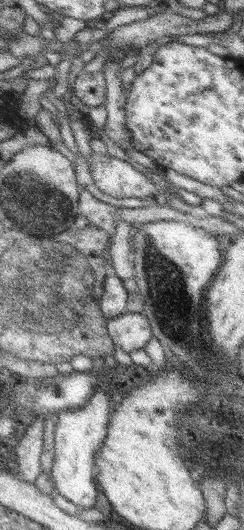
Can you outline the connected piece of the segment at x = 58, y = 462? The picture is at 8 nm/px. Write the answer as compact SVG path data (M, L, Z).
M99 388L87 400L85 406L64 410L57 414L54 426L54 455L50 478L54 484L54 493L63 496L77 508L89 509L95 504L94 456L106 437L106 426L109 417L107 395Z

